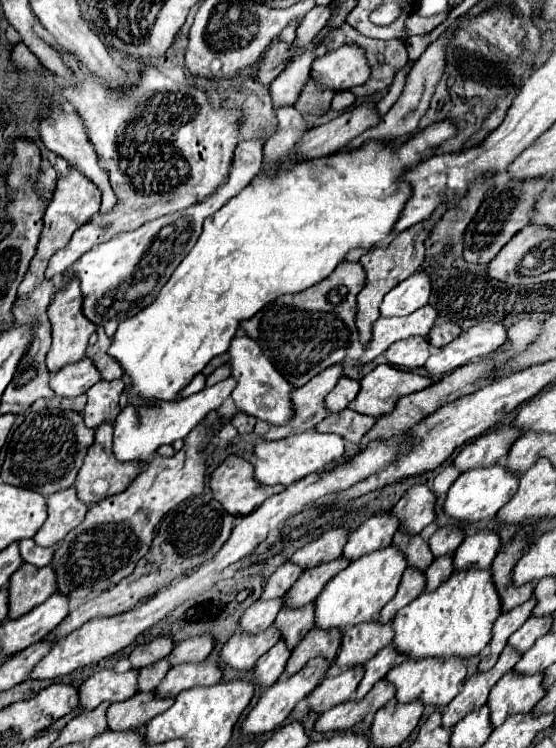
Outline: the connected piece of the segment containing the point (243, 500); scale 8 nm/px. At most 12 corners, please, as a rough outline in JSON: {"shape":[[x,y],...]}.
{"shape":[[226,457],[208,479],[230,515],[248,515],[282,485],[256,485],[250,461]]}

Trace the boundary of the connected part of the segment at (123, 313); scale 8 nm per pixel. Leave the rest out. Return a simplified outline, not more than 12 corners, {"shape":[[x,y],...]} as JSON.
{"shape":[[242,141],[208,201],[86,251],[82,313],[112,337],[148,307],[206,217],[262,169],[260,141]]}

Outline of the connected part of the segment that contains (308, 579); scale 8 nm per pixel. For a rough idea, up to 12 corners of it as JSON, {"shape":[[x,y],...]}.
{"shape":[[350,561],[310,567],[286,593],[284,605],[302,607]]}

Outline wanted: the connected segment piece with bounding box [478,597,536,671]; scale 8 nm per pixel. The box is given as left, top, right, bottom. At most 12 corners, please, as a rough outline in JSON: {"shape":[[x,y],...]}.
{"shape":[[536,599],[502,613],[478,671],[494,667],[504,645],[532,615]]}

